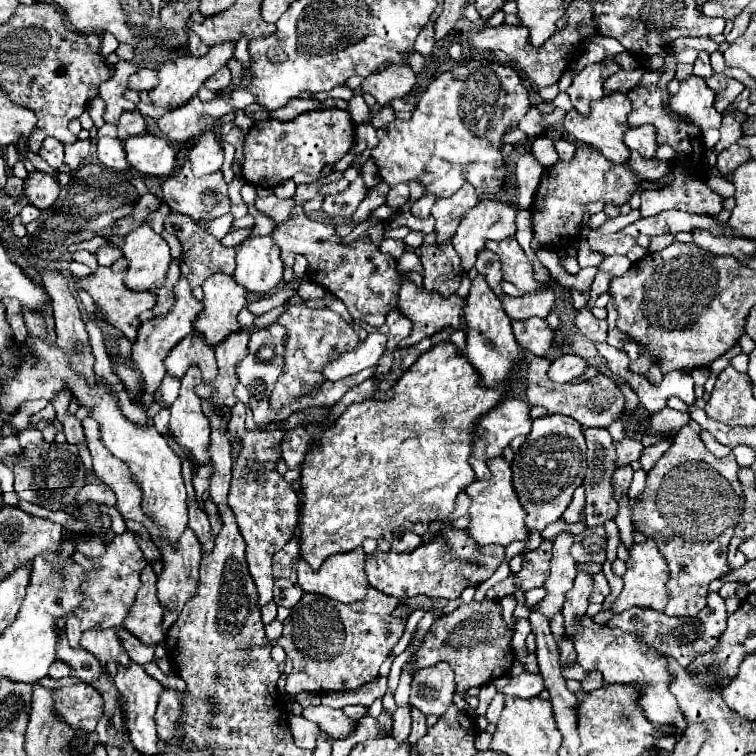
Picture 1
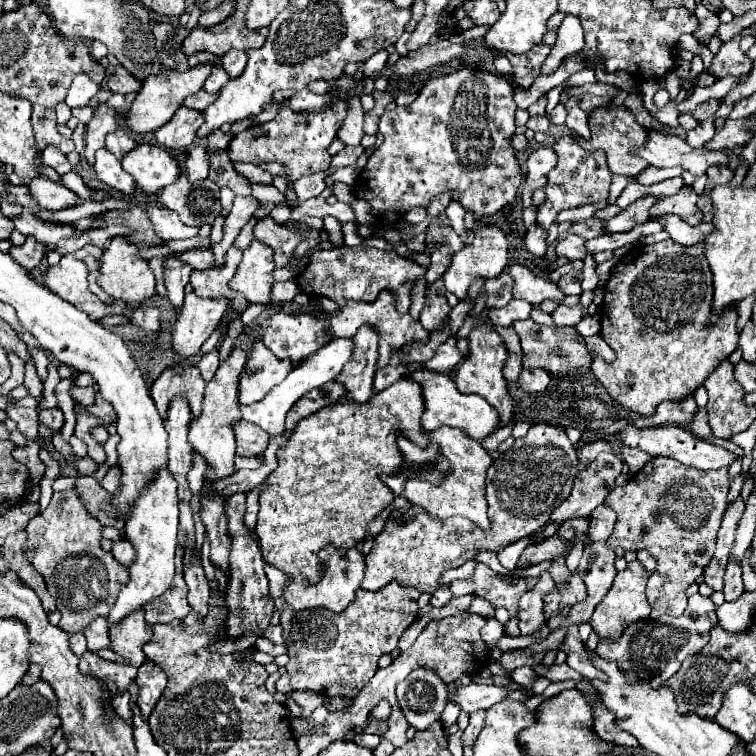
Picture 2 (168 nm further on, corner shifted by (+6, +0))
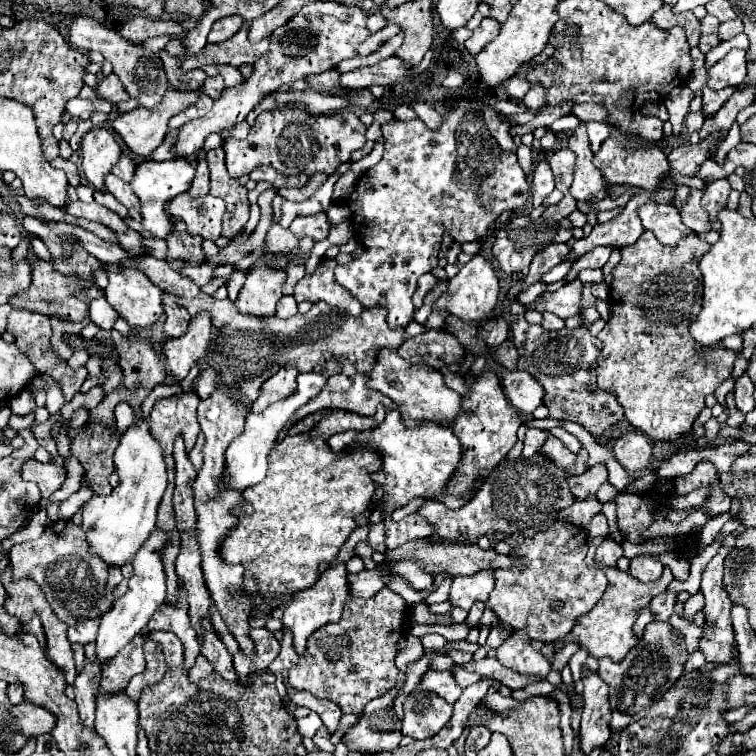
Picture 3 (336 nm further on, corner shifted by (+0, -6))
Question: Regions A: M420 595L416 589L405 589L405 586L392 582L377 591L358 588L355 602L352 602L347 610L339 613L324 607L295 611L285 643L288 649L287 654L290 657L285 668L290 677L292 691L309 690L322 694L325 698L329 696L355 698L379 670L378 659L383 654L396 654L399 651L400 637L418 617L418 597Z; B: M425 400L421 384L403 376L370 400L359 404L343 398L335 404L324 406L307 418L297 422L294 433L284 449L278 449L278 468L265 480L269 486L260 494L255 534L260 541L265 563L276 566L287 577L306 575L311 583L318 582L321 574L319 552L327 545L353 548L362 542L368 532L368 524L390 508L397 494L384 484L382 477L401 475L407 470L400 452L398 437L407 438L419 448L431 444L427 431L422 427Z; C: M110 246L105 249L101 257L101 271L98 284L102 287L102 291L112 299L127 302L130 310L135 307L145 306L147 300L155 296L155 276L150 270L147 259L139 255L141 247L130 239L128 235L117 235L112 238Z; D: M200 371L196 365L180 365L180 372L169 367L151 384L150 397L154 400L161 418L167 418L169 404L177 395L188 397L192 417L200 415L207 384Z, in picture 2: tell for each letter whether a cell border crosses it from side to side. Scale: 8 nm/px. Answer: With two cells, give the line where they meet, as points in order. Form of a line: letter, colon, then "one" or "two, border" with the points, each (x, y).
A: one
B: one
C: one
D: one

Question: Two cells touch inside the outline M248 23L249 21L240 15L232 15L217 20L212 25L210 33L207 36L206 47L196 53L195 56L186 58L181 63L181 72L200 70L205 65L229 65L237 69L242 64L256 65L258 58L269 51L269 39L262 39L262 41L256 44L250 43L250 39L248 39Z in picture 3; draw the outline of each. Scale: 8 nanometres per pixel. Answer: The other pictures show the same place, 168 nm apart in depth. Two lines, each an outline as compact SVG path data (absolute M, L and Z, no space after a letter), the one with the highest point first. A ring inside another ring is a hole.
M240 15L221 18L212 25L210 33L207 36L207 43L226 42L234 34L241 31L242 27L247 27L248 23L249 21Z
M248 26L234 34L226 42L206 43L195 56L181 63L181 72L200 70L205 65L229 65L239 69L243 65L256 65L256 61L269 51L269 39L252 44L248 39Z

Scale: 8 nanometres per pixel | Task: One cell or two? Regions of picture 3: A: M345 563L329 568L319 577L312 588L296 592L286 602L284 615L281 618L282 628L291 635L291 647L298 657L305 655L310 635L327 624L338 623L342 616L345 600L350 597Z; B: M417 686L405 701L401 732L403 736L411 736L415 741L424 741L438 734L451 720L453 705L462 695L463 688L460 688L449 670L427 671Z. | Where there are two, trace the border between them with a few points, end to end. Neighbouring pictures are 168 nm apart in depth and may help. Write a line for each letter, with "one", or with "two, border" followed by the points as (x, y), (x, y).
A: one
B: two, border (418, 686), (420, 690), (437, 695), (452, 705)

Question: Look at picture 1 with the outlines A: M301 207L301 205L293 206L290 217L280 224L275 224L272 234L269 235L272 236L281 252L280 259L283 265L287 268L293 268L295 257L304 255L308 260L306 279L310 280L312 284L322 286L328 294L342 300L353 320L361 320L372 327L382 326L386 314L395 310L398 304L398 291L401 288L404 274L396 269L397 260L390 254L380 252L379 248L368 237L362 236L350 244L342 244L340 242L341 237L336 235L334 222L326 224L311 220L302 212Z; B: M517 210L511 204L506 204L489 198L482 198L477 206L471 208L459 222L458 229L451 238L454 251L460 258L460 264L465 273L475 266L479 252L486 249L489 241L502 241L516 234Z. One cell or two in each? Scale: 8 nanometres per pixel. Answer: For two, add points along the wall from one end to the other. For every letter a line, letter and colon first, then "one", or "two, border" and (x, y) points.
A: one
B: one

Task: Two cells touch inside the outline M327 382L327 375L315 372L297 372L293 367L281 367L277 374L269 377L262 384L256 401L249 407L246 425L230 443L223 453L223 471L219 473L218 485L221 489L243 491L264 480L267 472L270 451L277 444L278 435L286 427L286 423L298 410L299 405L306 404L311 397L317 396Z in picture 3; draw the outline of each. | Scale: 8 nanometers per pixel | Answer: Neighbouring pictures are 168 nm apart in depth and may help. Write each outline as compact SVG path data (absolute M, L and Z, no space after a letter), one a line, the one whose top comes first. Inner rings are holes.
M281 367L277 374L269 377L268 380L262 384L259 395L256 401L251 404L249 411L254 414L261 414L270 404L285 400L288 396L294 394L297 389L297 372L293 367Z
M320 371L298 373L296 378L297 389L294 394L285 400L270 404L261 414L247 413L246 425L242 434L239 434L230 443L226 453L223 453L223 471L219 473L218 485L221 489L243 491L249 486L254 486L264 480L267 472L270 451L277 444L278 435L286 427L286 423L298 410L299 405L306 404L311 397L317 396L327 382L327 375L320 374Z

